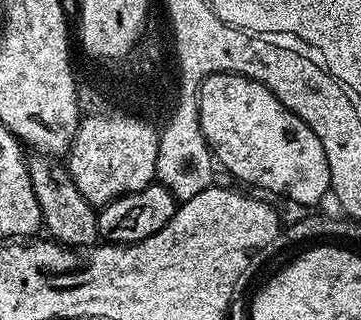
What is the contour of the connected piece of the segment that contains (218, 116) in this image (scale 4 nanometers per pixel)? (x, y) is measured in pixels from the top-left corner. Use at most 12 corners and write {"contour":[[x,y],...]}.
{"contour":[[261,82],[199,84],[197,129],[239,181],[299,205],[331,188],[321,139]]}

